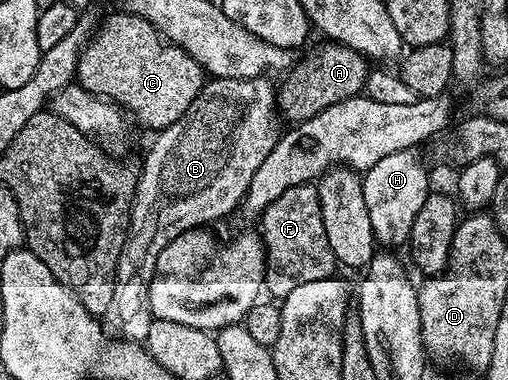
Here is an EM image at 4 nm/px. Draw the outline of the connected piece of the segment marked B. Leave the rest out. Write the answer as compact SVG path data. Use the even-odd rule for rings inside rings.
M215 77L207 80L202 86L200 95L172 123L161 130L154 141L154 146L146 153L146 162L140 165L138 186L134 189L134 201L130 205L130 227L126 231L126 242L118 260L118 270L114 272L114 290L112 303L104 314L104 325L110 329L115 338L127 341L145 342L148 327L151 323L150 284L156 267L156 259L172 239L176 239L188 229L209 226L209 221L218 221L230 212L237 210L248 191L248 183L252 183L252 175L264 159L268 159L268 151L276 147L280 136L274 130L275 86L269 85L266 77L252 79L224 79Z

